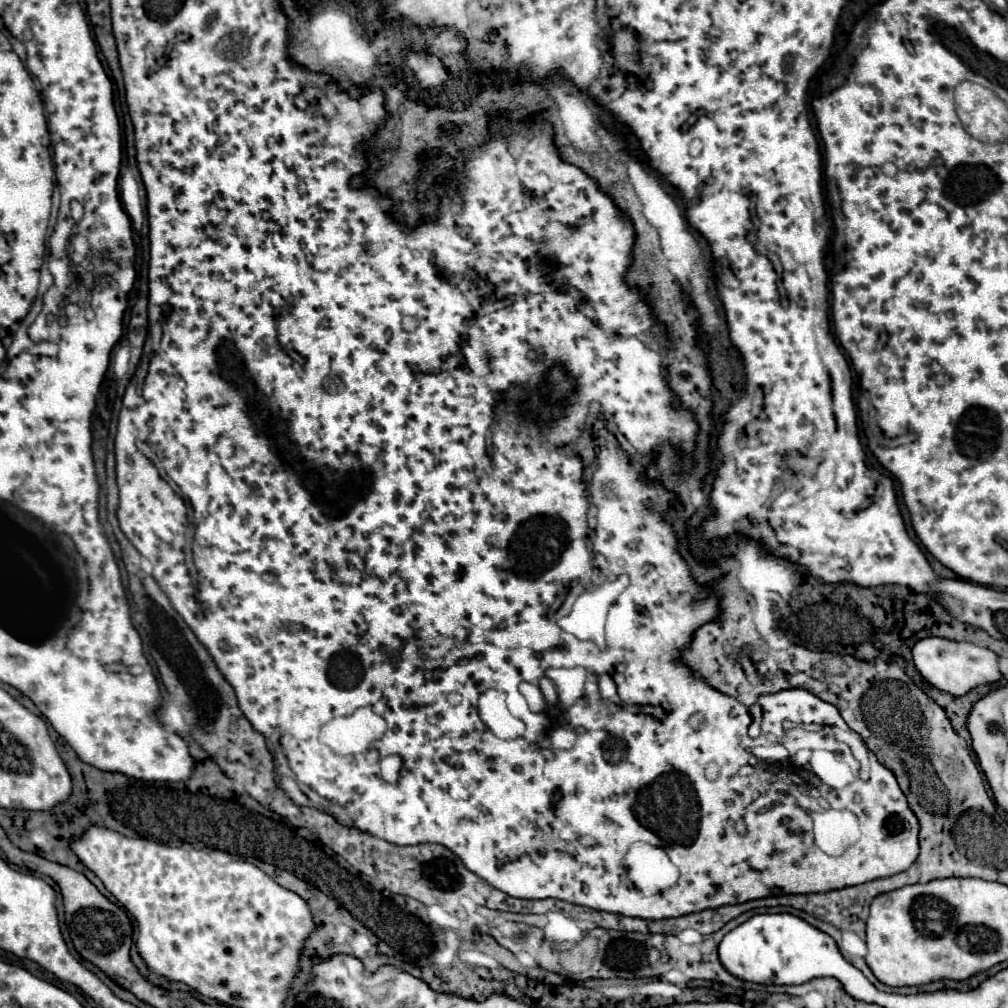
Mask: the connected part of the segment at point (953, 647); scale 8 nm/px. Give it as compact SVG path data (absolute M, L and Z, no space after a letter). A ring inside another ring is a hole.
M927 637L917 641L913 647L913 663L917 671L937 689L947 691L951 695L965 695L967 691L985 685L995 683L1001 679L997 671L997 655L985 647L979 647L975 643L959 643L941 637Z

